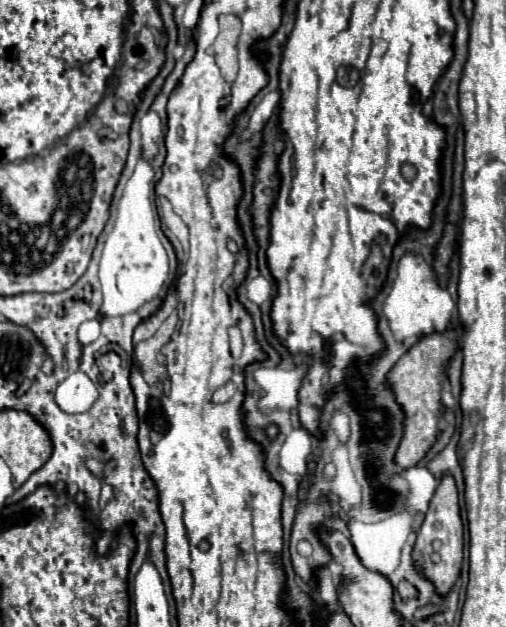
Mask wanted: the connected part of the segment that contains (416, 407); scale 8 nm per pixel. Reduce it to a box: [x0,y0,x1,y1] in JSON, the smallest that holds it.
[386,328,458,470]

